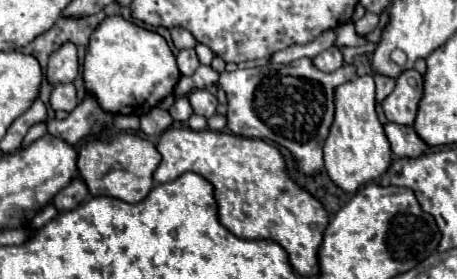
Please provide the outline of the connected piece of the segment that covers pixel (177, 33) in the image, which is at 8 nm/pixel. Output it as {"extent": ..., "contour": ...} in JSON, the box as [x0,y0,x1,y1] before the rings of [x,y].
{"extent":[170,27,196,51],"contour":[[[174,27],[170,29],[172,33],[172,41],[174,45],[182,51],[182,49],[194,49],[196,47],[196,39],[186,31],[186,29],[180,29],[180,27]]]}

